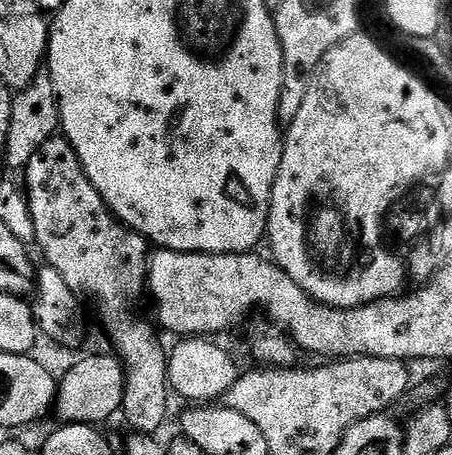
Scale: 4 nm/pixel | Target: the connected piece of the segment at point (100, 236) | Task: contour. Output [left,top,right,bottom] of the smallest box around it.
[25,137,173,435]

